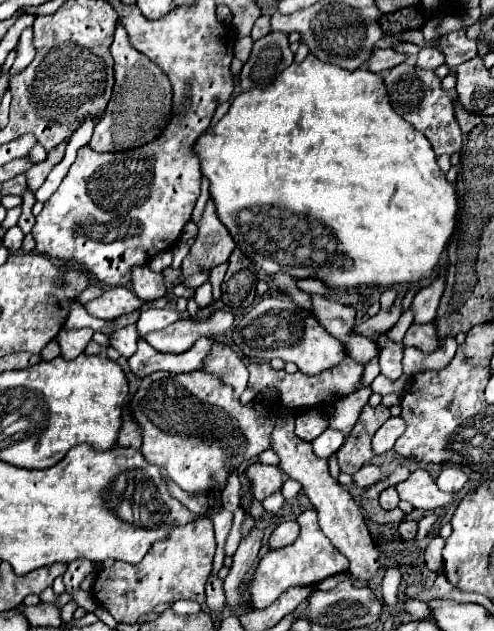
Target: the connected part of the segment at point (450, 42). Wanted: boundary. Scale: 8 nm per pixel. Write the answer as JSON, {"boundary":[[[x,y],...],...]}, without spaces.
{"boundary":[[[456,30],[456,32],[450,32],[450,34],[442,36],[438,48],[444,52],[446,64],[450,68],[456,68],[456,66],[460,66],[460,64],[478,54],[478,44],[468,40],[466,30]]]}

